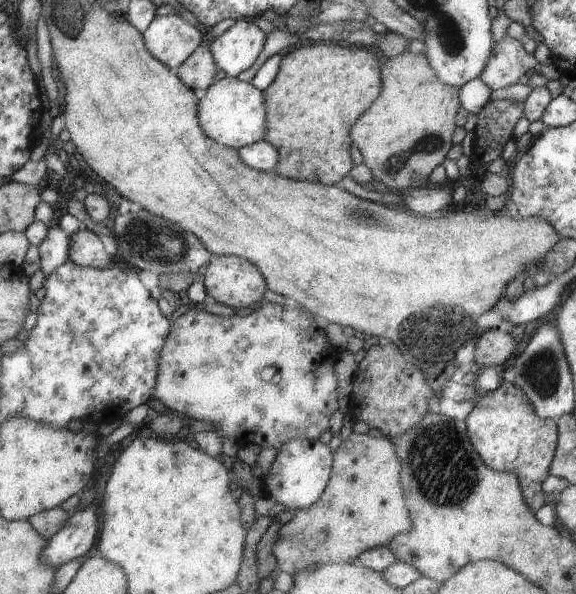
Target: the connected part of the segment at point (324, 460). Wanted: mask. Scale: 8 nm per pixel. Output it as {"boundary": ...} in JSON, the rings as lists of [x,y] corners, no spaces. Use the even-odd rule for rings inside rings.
{"boundary":[[[291,439],[276,450],[277,454],[275,460],[269,471],[263,478],[264,490],[267,492],[267,498],[271,497],[279,504],[285,506],[285,510],[290,512],[297,512],[300,508],[312,505],[324,488],[328,484],[328,479],[331,478],[331,452],[329,448],[322,444],[319,440],[311,441],[310,439]]]}

